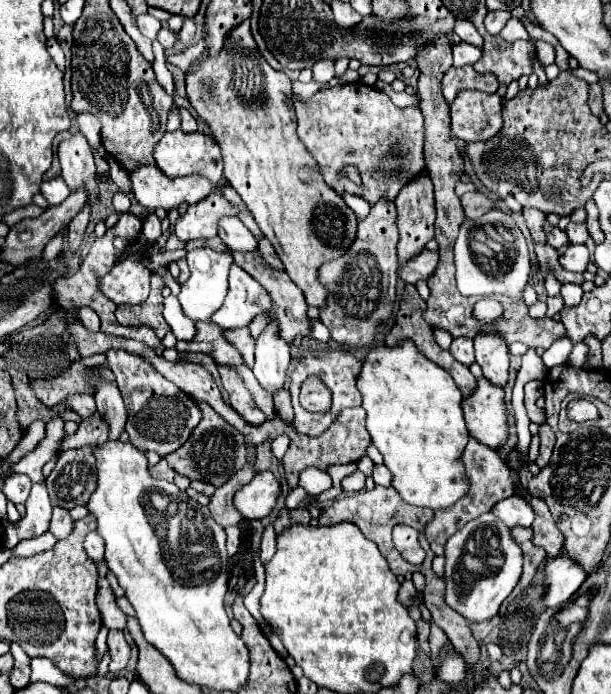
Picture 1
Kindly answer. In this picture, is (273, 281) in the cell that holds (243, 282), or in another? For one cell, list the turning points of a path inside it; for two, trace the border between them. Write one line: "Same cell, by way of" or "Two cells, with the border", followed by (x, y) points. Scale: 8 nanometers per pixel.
Two cells, with the border (233, 263), (243, 268), (250, 276), (253, 276), (260, 282), (270, 293), (275, 304), (275, 307), (260, 314), (249, 327)

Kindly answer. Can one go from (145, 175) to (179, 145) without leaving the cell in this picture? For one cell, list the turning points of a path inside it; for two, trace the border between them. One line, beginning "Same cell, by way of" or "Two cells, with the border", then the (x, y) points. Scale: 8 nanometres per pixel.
Two cells, with the border (156, 165), (169, 179), (176, 179), (191, 175), (200, 175), (203, 176), (205, 179), (208, 179), (209, 183), (219, 186)

